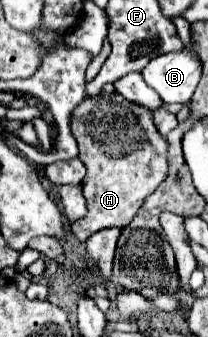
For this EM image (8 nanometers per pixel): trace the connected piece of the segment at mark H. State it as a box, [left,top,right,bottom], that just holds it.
[72,93,168,241]

